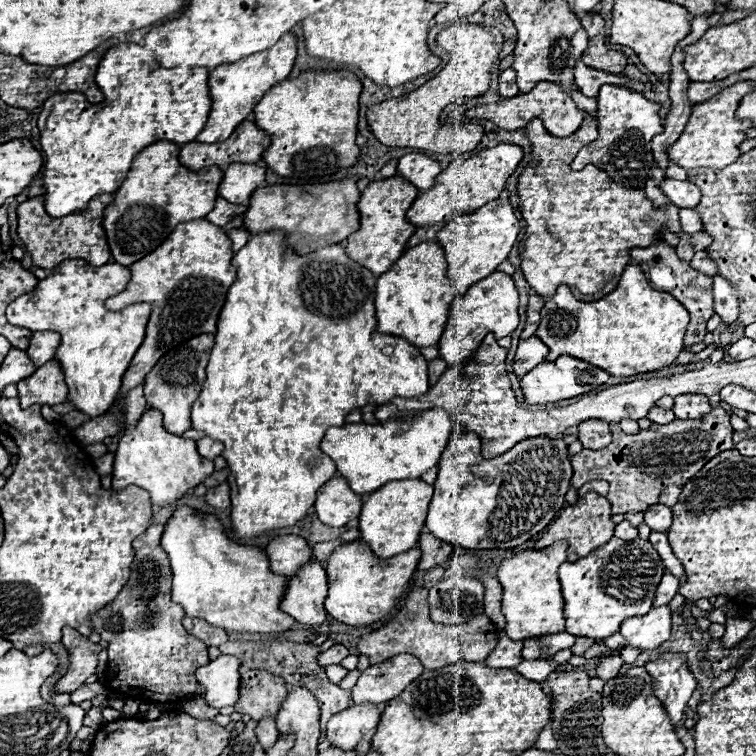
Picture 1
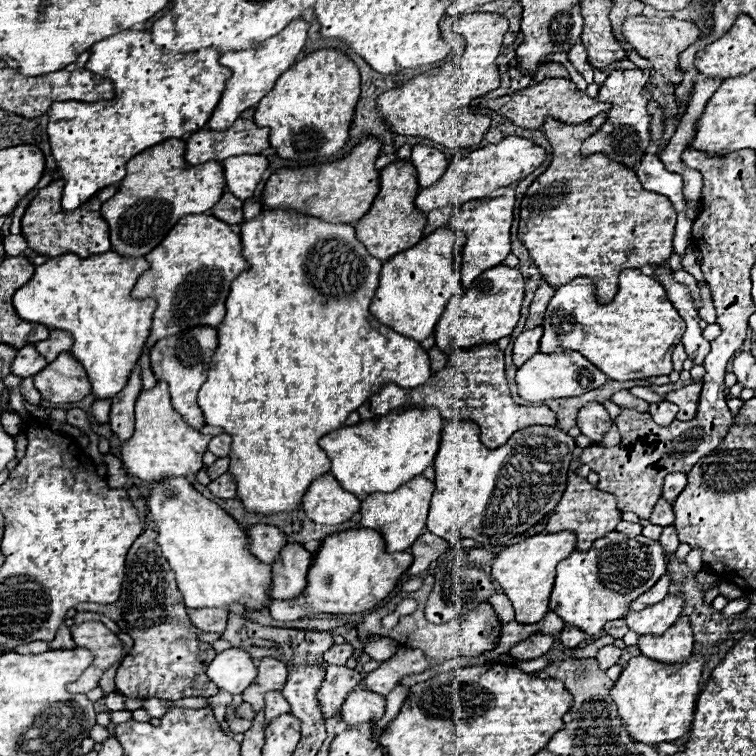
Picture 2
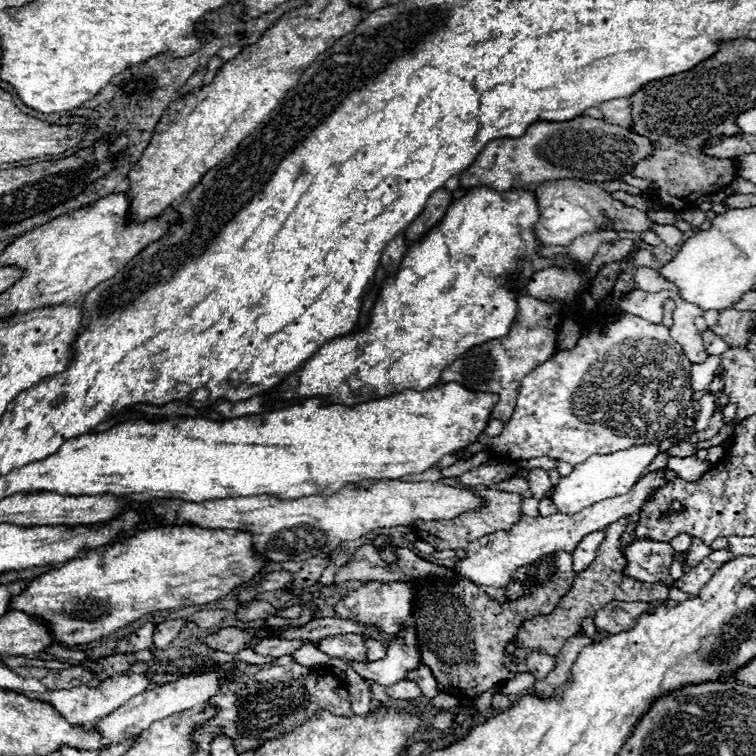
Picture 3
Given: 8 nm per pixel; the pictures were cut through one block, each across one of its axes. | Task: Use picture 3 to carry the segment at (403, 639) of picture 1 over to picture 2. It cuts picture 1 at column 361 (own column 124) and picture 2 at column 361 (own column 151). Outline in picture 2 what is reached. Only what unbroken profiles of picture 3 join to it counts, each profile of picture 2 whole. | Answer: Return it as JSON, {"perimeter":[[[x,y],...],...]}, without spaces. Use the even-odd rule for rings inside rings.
{"perimeter":[[[426,576],[426,578],[424,578],[424,586],[422,586],[420,590],[416,590],[416,592],[398,592],[386,606],[372,610],[372,612],[358,624],[358,628],[356,628],[356,630],[358,630],[358,642],[364,646],[364,644],[368,644],[368,642],[372,640],[372,634],[374,634],[374,636],[384,636],[384,638],[396,640],[400,646],[406,646],[406,648],[420,648],[430,660],[450,660],[450,658],[454,658],[454,656],[468,656],[468,658],[472,658],[472,656],[480,656],[480,654],[490,652],[490,650],[496,648],[498,638],[500,638],[502,624],[500,624],[500,620],[498,620],[498,616],[494,614],[494,610],[492,610],[490,604],[482,602],[482,604],[476,606],[470,614],[464,614],[464,616],[460,616],[460,618],[454,618],[454,620],[450,620],[448,624],[432,624],[432,622],[428,622],[428,620],[424,618],[424,604],[426,604],[426,600],[428,600],[432,588],[434,588],[434,578],[432,578],[432,576]],[[404,598],[414,598],[414,600],[418,602],[416,612],[412,612],[412,614],[408,614],[408,616],[402,616],[400,622],[398,622],[398,626],[394,626],[392,630],[382,628],[380,620],[382,620],[386,614],[392,614],[394,608],[396,608],[396,602],[400,602],[400,600],[404,600]]]}

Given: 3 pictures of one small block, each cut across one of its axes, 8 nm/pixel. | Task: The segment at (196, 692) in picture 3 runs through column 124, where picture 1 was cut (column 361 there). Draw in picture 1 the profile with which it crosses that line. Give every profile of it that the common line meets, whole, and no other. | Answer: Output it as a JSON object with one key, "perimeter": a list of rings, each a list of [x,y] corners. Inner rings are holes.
{"perimeter":[[[352,704],[330,718],[326,724],[326,738],[338,748],[354,750],[364,734],[378,726],[380,714],[382,708],[378,704]]]}

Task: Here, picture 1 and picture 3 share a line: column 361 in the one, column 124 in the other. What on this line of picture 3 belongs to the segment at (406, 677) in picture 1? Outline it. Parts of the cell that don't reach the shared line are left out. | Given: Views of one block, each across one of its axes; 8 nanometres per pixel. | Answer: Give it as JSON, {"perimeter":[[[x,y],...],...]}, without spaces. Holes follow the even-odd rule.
{"perimeter":[[[114,674],[112,678],[102,680],[102,686],[98,690],[88,690],[86,686],[78,686],[72,690],[54,690],[54,692],[18,692],[24,694],[30,700],[40,700],[40,702],[48,702],[52,704],[52,708],[64,716],[72,726],[92,726],[94,720],[108,716],[110,712],[114,712],[118,706],[126,704],[132,696],[144,692],[148,688],[150,680],[146,674],[132,674],[132,676],[124,676],[124,674]]]}

